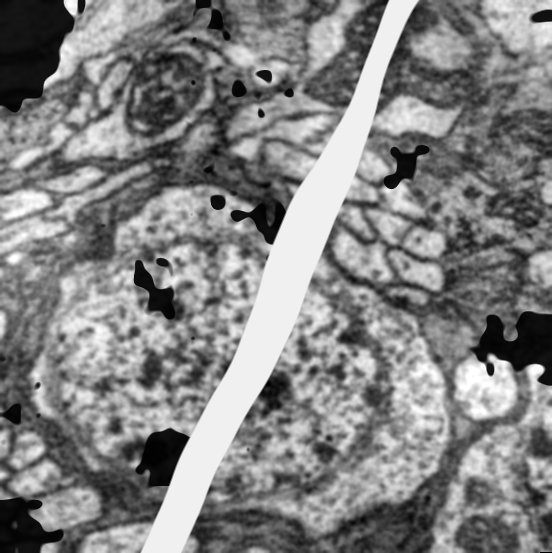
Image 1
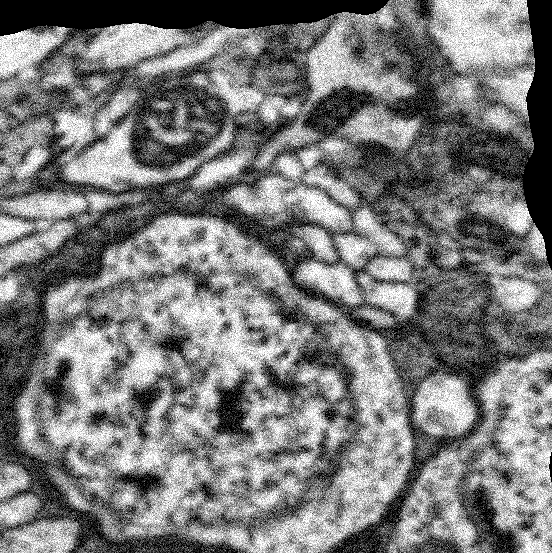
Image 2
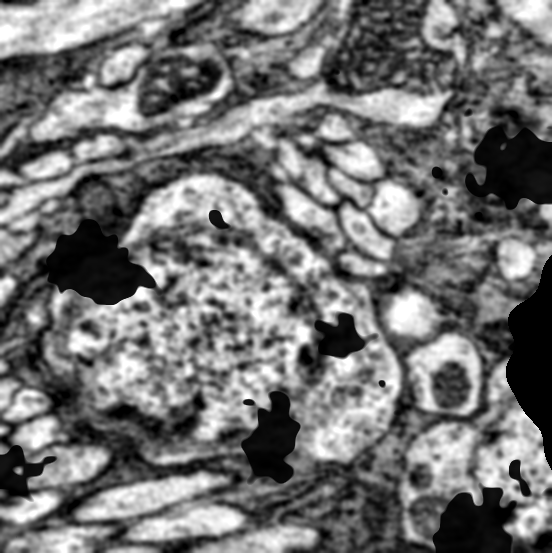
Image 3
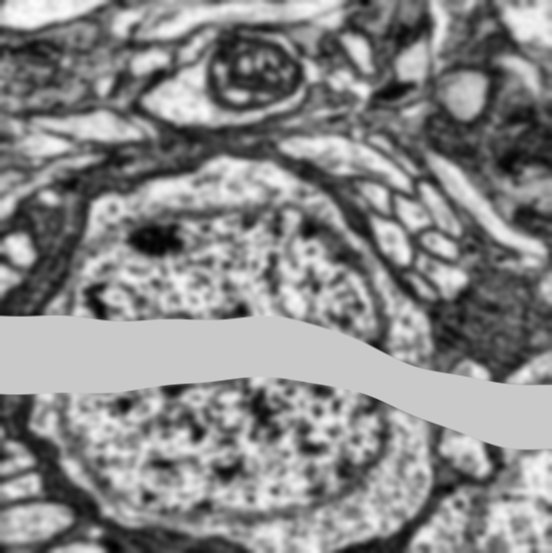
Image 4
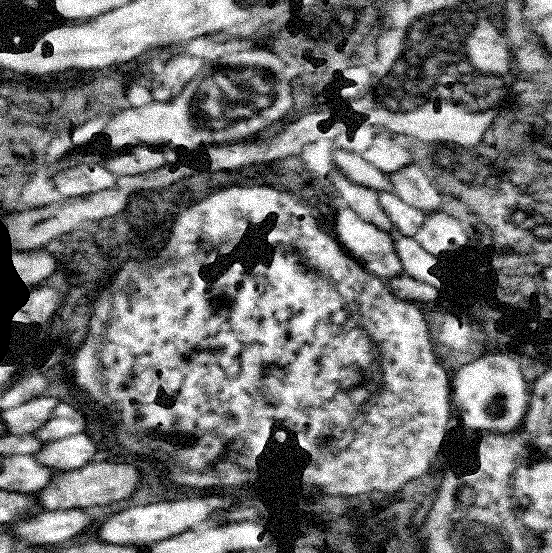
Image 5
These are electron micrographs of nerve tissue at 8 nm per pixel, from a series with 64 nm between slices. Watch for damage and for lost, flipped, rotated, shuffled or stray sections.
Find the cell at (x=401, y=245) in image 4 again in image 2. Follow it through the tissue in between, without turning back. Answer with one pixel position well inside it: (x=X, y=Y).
(x=337, y=281)

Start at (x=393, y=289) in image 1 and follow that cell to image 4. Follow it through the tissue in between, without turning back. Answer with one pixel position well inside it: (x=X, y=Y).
(x=418, y=285)

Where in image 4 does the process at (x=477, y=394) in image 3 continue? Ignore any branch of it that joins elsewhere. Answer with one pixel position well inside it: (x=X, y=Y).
(x=465, y=445)

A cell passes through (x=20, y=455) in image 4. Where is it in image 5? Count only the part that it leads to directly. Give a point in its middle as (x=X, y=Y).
(x=67, y=421)

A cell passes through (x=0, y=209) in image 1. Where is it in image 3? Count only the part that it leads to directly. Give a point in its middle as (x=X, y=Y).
(x=53, y=164)

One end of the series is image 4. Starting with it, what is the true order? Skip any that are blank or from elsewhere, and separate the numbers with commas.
4, 2, 1, 5, 3

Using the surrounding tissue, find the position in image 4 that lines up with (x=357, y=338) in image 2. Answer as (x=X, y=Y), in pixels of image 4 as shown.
(x=398, y=301)

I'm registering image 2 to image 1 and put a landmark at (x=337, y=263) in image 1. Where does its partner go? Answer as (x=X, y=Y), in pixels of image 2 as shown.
(x=295, y=279)

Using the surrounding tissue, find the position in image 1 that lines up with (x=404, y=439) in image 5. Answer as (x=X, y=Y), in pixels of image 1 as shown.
(x=409, y=441)

